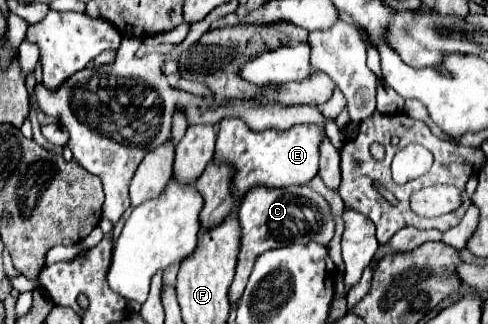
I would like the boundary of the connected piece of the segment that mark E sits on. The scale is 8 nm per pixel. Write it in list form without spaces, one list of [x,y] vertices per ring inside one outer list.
[[[222,119],[216,141],[216,159],[226,161],[236,167],[234,177],[234,195],[238,197],[236,207],[240,205],[242,195],[252,189],[252,185],[268,187],[288,187],[288,185],[306,185],[318,173],[320,143],[324,133],[318,125],[294,125],[286,131],[266,129],[252,131],[242,119]]]

